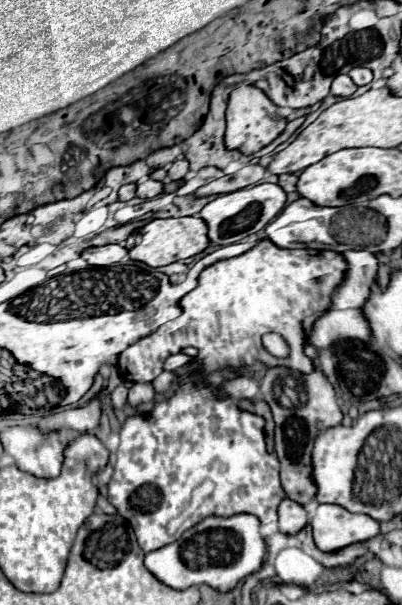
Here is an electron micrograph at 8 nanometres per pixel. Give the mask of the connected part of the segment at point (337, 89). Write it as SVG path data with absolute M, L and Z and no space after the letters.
M339 74L339 76L333 78L333 84L331 84L331 94L333 96L349 98L355 90L357 90L357 86L353 84L353 80L347 74Z

